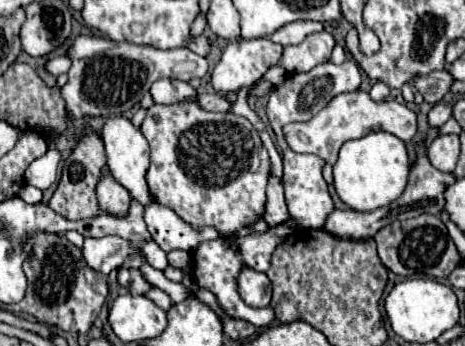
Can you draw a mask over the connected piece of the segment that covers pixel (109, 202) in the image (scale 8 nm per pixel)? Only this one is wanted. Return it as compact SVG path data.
M105 173L105 179L97 187L97 199L103 213L113 217L127 217L131 195L127 193L127 189L115 183L109 173Z

